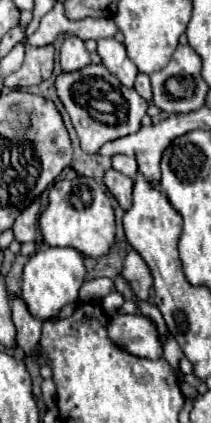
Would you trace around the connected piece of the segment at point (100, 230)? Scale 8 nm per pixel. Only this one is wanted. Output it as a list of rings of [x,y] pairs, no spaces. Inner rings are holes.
[[[90,177],[56,181],[48,195],[48,207],[40,215],[40,231],[50,247],[74,247],[86,257],[100,257],[114,245],[114,209],[104,189]]]

